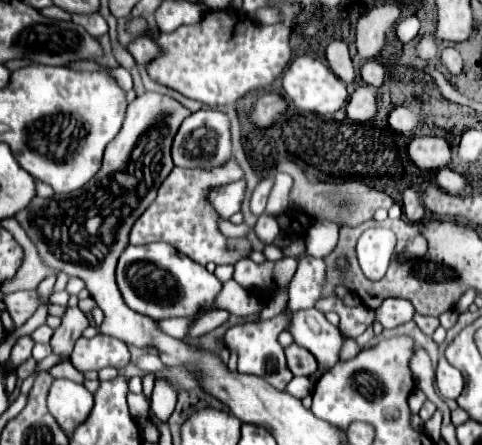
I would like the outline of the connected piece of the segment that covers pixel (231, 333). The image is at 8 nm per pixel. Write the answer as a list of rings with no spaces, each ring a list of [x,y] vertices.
[[[284,314],[272,318],[272,320],[252,320],[252,322],[244,322],[238,324],[234,328],[230,328],[224,334],[224,342],[228,344],[230,350],[238,352],[238,372],[244,374],[256,374],[266,378],[268,384],[272,384],[276,390],[286,390],[288,382],[294,378],[294,374],[290,372],[288,364],[286,364],[286,356],[284,356],[284,348],[278,344],[276,336],[286,330],[288,320]]]

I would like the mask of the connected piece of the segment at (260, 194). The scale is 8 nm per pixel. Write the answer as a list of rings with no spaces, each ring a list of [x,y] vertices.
[[[264,178],[264,180],[256,186],[256,190],[252,192],[252,196],[250,196],[250,212],[252,212],[254,216],[262,216],[262,212],[264,212],[264,208],[266,208],[266,202],[268,202],[270,190],[272,190],[272,178]]]

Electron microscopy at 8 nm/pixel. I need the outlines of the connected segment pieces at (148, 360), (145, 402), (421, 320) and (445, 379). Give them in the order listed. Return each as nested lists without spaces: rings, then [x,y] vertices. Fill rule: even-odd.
[[[146,354],[146,356],[142,356],[142,358],[138,360],[138,366],[140,366],[140,370],[144,370],[144,372],[154,372],[154,374],[158,374],[158,372],[162,372],[162,370],[166,368],[156,354]]]
[[[128,392],[128,408],[130,414],[138,420],[138,422],[146,422],[150,418],[150,400],[144,394],[134,394]]]
[[[414,314],[414,322],[418,324],[418,328],[424,332],[424,334],[428,334],[428,336],[432,336],[434,334],[434,330],[440,326],[440,322],[438,322],[438,318],[434,316],[422,316],[422,314]]]
[[[440,358],[438,368],[436,368],[436,386],[440,396],[456,400],[462,394],[464,388],[464,376],[460,370],[456,370],[452,364],[448,364],[446,358]]]

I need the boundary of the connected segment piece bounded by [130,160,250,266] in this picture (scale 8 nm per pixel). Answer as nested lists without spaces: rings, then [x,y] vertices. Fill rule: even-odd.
[[[230,160],[222,168],[216,170],[188,170],[188,168],[174,168],[170,176],[158,188],[158,196],[154,198],[152,206],[144,210],[144,214],[134,222],[130,230],[130,244],[148,244],[148,242],[168,242],[178,252],[186,254],[194,262],[206,266],[208,262],[214,264],[236,264],[250,252],[250,244],[244,238],[226,238],[220,234],[216,222],[218,214],[206,200],[206,190],[210,186],[222,186],[242,178],[240,166]]]

